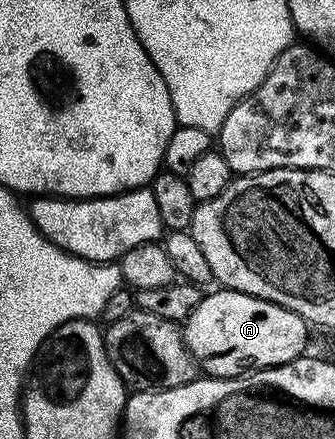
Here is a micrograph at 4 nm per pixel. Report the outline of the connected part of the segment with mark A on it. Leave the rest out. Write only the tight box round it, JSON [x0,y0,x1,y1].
[183,288,310,378]

